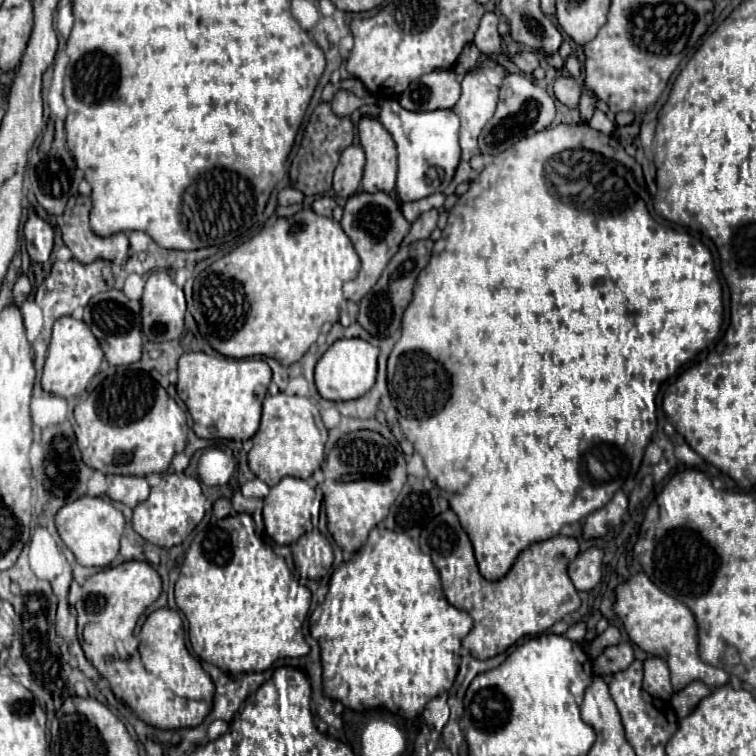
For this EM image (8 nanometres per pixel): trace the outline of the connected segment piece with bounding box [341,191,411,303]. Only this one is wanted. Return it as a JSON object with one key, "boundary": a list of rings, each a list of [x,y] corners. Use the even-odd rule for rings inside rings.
{"boundary":[[[357,191],[355,195],[349,197],[345,209],[343,209],[343,219],[341,219],[341,227],[343,231],[349,235],[349,239],[353,241],[359,259],[361,259],[361,271],[359,277],[345,283],[343,285],[343,293],[349,301],[359,303],[369,289],[379,281],[385,265],[389,263],[389,259],[397,253],[403,237],[409,231],[409,223],[405,221],[399,201],[395,201],[393,197],[389,197],[387,193],[365,193],[365,191]]]}

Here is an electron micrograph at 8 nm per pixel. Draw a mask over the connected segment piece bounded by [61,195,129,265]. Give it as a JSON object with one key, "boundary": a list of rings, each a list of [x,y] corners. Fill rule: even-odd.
{"boundary":[[[75,195],[67,201],[63,213],[61,235],[65,245],[71,249],[79,263],[91,263],[97,259],[107,259],[111,263],[125,263],[129,257],[129,239],[125,233],[115,233],[111,237],[99,237],[89,229],[91,199]]]}

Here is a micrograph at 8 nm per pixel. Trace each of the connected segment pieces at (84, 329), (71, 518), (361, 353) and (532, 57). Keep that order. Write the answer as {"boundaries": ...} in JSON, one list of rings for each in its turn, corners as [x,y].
{"boundaries":[[[[73,317],[57,319],[53,325],[53,337],[51,337],[49,351],[47,351],[41,387],[47,393],[53,393],[53,395],[59,395],[65,399],[73,399],[73,397],[81,395],[85,391],[87,383],[99,373],[103,359],[105,359],[105,355],[103,355],[103,349],[99,347],[99,341],[95,339],[95,335],[91,335],[91,329],[83,321],[77,321]]],[[[83,495],[83,497],[75,499],[75,503],[67,503],[67,507],[61,507],[57,511],[55,525],[57,525],[57,531],[63,539],[63,543],[71,549],[71,553],[75,555],[79,565],[105,567],[119,553],[119,539],[125,529],[125,517],[109,501],[105,501],[101,497]]],[[[337,339],[317,361],[315,365],[315,385],[323,399],[341,403],[341,401],[353,401],[363,397],[367,391],[373,389],[375,377],[377,377],[377,357],[379,347],[361,339]]],[[[519,51],[515,55],[509,55],[509,59],[519,67],[519,71],[523,75],[531,75],[541,65],[541,61],[539,61],[535,51]]]]}

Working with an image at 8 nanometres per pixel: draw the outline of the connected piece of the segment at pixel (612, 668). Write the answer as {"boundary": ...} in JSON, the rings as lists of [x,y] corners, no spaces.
{"boundary":[[[617,643],[617,645],[611,645],[611,647],[603,649],[603,653],[595,659],[593,669],[595,669],[597,675],[607,677],[607,675],[613,675],[615,671],[627,669],[631,661],[633,661],[631,643]]]}

